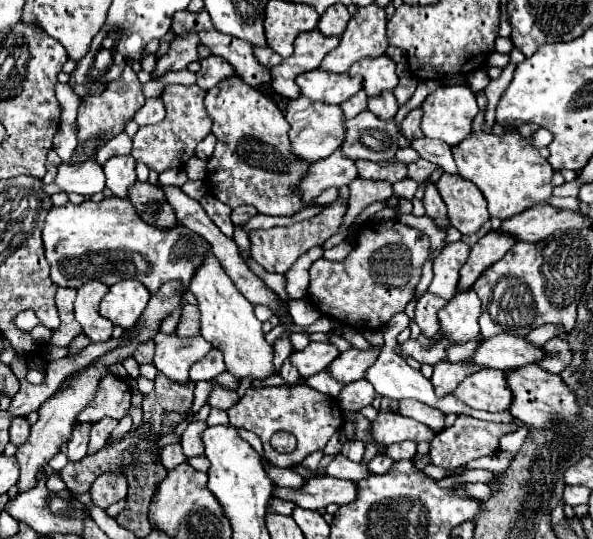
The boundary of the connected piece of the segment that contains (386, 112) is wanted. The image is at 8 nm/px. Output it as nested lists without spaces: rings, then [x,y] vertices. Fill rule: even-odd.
[[[382,91],[376,97],[368,97],[368,109],[382,119],[394,119],[398,111],[398,103],[392,91]]]

